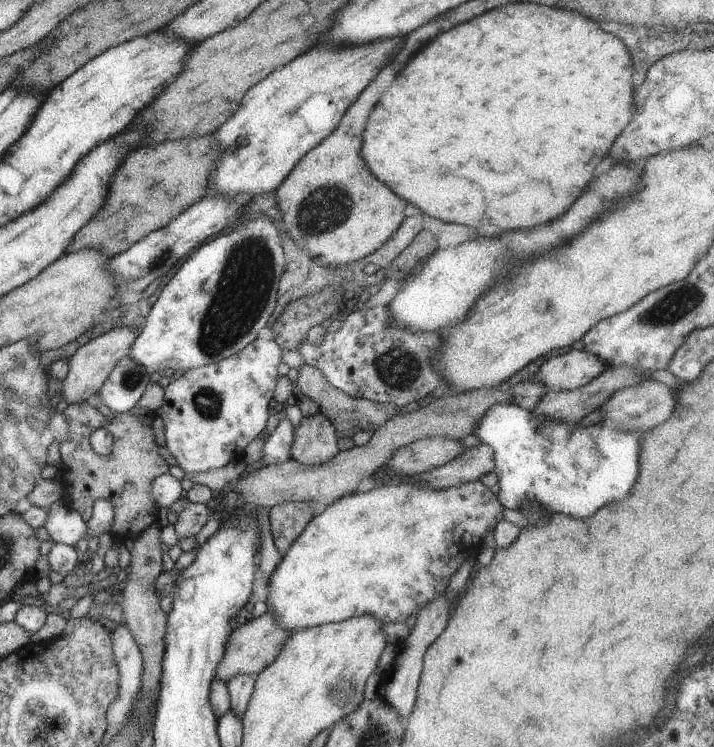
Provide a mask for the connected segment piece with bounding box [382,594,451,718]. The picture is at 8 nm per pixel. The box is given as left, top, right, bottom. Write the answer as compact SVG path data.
M440 594L438 598L434 598L428 606L424 606L416 619L414 628L406 638L404 649L397 653L394 658L392 672L386 679L386 688L382 697L392 706L396 708L398 716L406 718L415 708L418 686L420 686L420 675L424 668L424 655L430 644L434 644L437 638L440 638L440 633L444 632L448 624L448 616L450 616L450 604L445 594Z

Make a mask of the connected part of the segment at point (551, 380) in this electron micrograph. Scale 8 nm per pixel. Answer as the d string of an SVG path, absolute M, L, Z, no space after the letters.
M572 349L546 360L534 378L554 391L574 390L600 376L607 367L598 356L584 349Z

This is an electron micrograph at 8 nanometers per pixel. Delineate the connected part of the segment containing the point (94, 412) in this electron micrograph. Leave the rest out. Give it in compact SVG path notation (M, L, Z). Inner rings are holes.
M148 383L140 400L124 413L114 413L113 418L104 416L88 402L74 402L63 411L68 427L68 438L59 442L62 472L62 488L65 506L77 510L86 522L92 518L94 504L108 500L115 510L111 535L120 540L136 538L150 524L159 520L160 506L152 500L152 482L161 474L168 473L170 464L160 455L152 432L152 422L162 406L165 389L158 383ZM98 428L107 428L114 438L114 446L106 456L92 450L91 434Z

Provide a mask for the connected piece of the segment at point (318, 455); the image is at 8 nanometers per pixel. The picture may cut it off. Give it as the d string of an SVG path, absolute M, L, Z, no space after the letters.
M320 412L303 417L294 432L291 455L294 460L306 466L323 463L339 453L337 431Z

